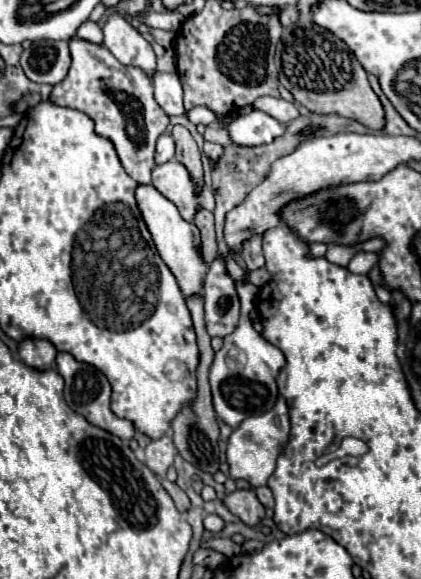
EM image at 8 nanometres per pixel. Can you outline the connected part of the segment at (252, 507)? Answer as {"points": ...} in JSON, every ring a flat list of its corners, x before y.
{"points":[[237,490,233,494,227,494,225,506,229,508,231,514,235,514,243,524,247,526,259,526,261,520,265,518,265,508,257,500,253,490]]}

